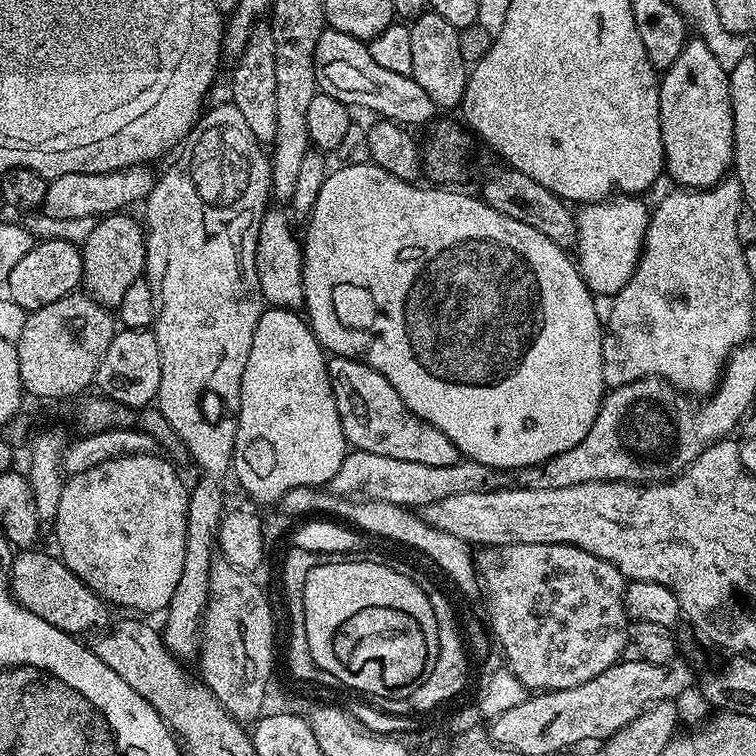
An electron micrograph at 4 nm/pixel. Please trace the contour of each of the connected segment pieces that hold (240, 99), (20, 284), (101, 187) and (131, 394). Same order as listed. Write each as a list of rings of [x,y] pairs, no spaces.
[[[256,22],[252,25],[252,33],[246,38],[246,46],[235,57],[236,69],[232,72],[232,96],[231,103],[242,110],[250,130],[254,130],[254,136],[261,144],[268,146],[276,138],[276,115],[278,114],[278,102],[274,98],[274,90],[278,86],[277,71],[274,66],[274,34],[267,23]]]
[[[41,240],[33,243],[32,249],[10,270],[6,296],[26,313],[36,312],[50,306],[50,302],[73,295],[75,288],[81,287],[83,278],[82,252],[77,245],[66,240]]]
[[[135,164],[117,172],[102,174],[82,174],[71,172],[61,176],[53,176],[48,180],[48,189],[42,201],[43,215],[50,218],[86,218],[87,216],[102,217],[109,214],[120,214],[131,204],[139,205],[147,200],[157,177],[152,176],[151,167]]]
[[[124,328],[117,331],[116,337],[102,354],[94,384],[113,404],[143,410],[156,400],[161,378],[162,358],[155,331],[146,328]]]

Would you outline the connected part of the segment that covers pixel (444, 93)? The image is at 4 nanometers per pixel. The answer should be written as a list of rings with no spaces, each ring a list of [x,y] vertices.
[[[425,10],[417,20],[411,21],[410,24],[410,47],[412,48],[412,77],[422,90],[426,90],[426,98],[433,105],[440,108],[452,108],[463,105],[466,86],[468,85],[468,74],[470,66],[463,60],[461,47],[459,46],[459,28],[450,26],[442,14]]]

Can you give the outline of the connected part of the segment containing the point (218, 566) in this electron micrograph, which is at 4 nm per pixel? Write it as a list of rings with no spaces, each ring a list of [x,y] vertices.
[[[220,558],[213,563],[198,653],[202,683],[242,725],[259,720],[265,711],[264,695],[272,676],[272,647],[276,644],[272,604],[248,576],[245,569],[235,568],[229,560]]]

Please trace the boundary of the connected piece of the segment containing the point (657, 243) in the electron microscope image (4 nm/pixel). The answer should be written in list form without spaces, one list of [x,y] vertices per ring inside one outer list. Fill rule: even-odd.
[[[725,178],[712,188],[686,188],[683,186],[675,189],[669,196],[664,196],[660,200],[657,208],[651,209],[648,217],[648,229],[644,235],[644,250],[640,254],[640,260],[636,264],[632,277],[626,282],[622,291],[617,292],[611,301],[612,309],[606,312],[606,327],[603,329],[604,349],[602,358],[602,374],[605,385],[609,389],[617,388],[623,384],[634,382],[642,376],[662,376],[665,380],[672,381],[681,389],[692,394],[708,394],[720,382],[724,374],[724,365],[728,362],[735,348],[740,347],[749,339],[752,332],[752,288],[754,282],[746,270],[746,258],[744,257],[744,245],[738,242],[738,214],[745,208],[746,201],[742,186],[735,178]]]

